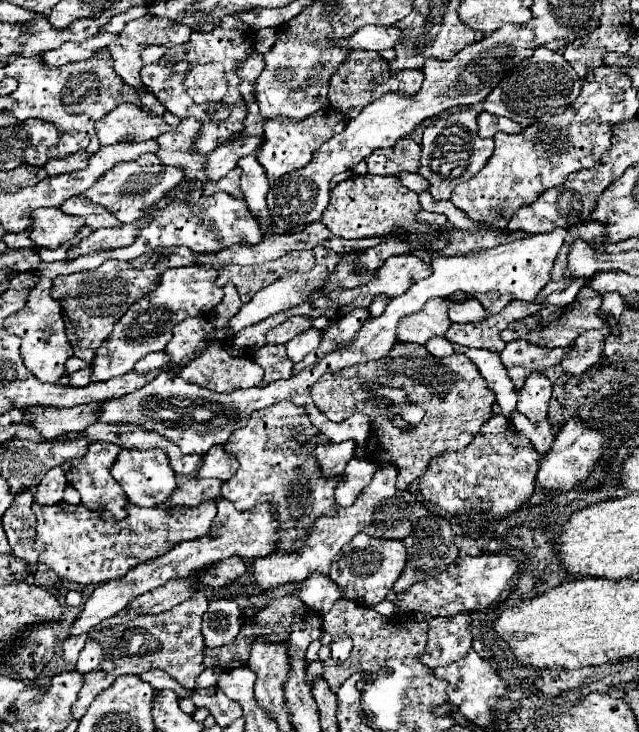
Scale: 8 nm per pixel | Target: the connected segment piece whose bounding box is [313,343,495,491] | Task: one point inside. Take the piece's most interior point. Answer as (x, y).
(457, 400)

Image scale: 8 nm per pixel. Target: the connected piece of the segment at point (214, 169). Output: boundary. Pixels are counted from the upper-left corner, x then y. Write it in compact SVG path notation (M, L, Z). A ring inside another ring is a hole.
M247 137L247 141L233 141L231 145L221 145L213 153L209 153L209 161L205 167L205 173L209 181L217 181L223 175L227 175L239 157L245 157L253 153L263 143L263 137Z

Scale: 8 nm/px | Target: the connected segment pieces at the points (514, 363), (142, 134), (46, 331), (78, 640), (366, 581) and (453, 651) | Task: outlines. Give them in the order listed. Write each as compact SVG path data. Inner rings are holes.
M511 341L505 345L505 349L499 353L501 363L507 369L507 375L515 383L515 389L521 389L525 379L533 371L543 371L547 367L553 367L561 363L563 355L569 351L567 349L545 349L531 345L527 341Z
M123 103L109 115L95 123L97 137L101 145L113 145L123 141L125 135L133 135L135 141L157 139L159 135L171 131L171 126L159 115L147 115L133 103Z
M41 277L37 287L31 291L27 305L5 319L5 329L9 333L15 333L23 339L21 343L21 357L27 369L43 383L55 383L59 377L63 377L65 371L65 361L73 355L71 353L71 343L65 337L65 323L63 323L63 313L61 305L51 299L51 279Z
M81 633L79 637L67 637L63 641L63 659L65 659L67 665L77 663L77 657L79 657L79 651L83 649L83 645L85 645L85 639L87 639L87 633Z
M357 533L353 537L351 545L347 545L347 549L343 549L343 557L339 557L339 561L335 561L335 565L331 565L329 577L345 591L347 599L353 599L359 605L371 607L387 597L393 583L397 581L397 577L403 571L405 557L407 557L407 553L405 553L403 541L367 537L367 533ZM359 573L367 573L367 575L359 575Z
M469 613L455 617L433 617L429 621L429 641L421 655L421 661L435 669L457 661L471 649Z

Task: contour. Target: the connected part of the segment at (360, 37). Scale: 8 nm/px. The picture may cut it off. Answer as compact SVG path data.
M367 25L353 33L347 39L337 41L339 47L345 49L367 49L367 51L383 51L383 49L393 49L401 41L401 31L397 27L377 27L377 25Z

